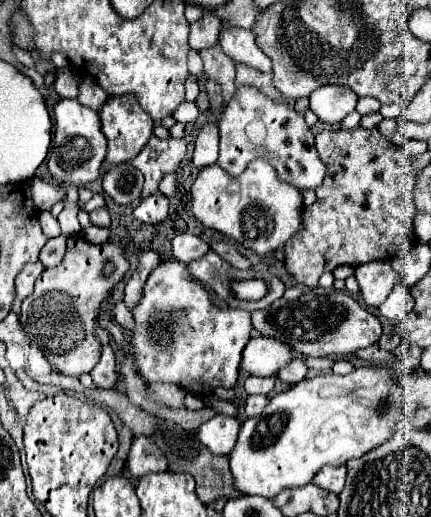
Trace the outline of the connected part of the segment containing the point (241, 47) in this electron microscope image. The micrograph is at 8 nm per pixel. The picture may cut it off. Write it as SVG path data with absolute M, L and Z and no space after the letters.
M224 27L220 31L220 45L228 53L228 57L232 57L234 63L244 63L258 71L272 71L272 61L256 45L256 37L252 31Z

